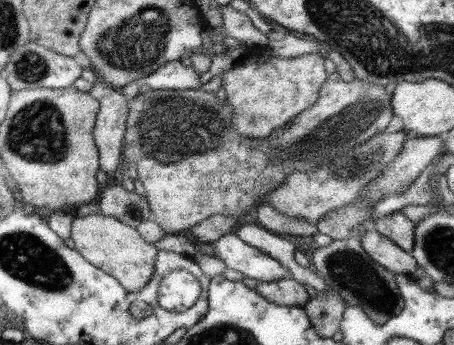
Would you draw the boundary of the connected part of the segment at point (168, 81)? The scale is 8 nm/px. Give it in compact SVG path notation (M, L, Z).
M171 61L163 64L158 70L141 76L137 83L144 88L154 90L190 90L199 88L201 74L195 73L192 68L186 68L180 61Z

